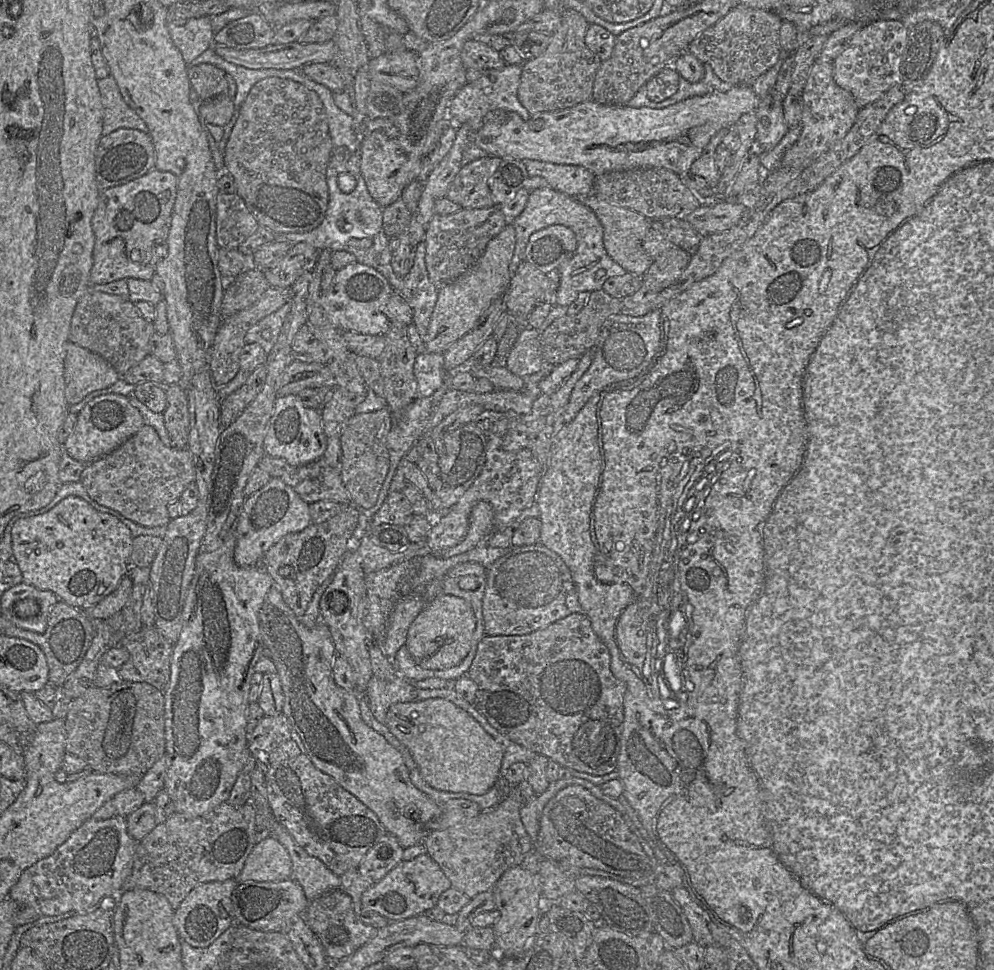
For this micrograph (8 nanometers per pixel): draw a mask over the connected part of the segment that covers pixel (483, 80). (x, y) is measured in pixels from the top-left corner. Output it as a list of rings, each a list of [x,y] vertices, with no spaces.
[[[506,64],[501,69],[487,70],[475,81],[467,82],[450,100],[447,108],[448,120],[457,125],[467,125],[472,141],[472,135],[481,128],[484,117],[491,111],[503,109],[516,112],[524,120],[529,119],[529,113],[517,96],[520,78],[521,65]]]

